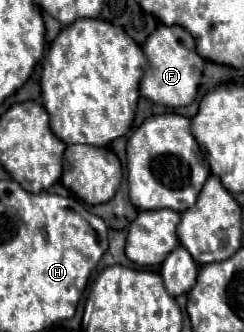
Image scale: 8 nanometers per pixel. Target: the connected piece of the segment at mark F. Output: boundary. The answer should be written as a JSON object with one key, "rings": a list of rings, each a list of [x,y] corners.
{"rings":[[[161,24],[145,40],[143,52],[149,60],[149,66],[141,80],[141,96],[155,104],[167,106],[167,108],[189,106],[197,96],[197,88],[201,82],[203,64],[205,64],[205,60],[195,52],[193,36],[181,26],[163,26]]]}

